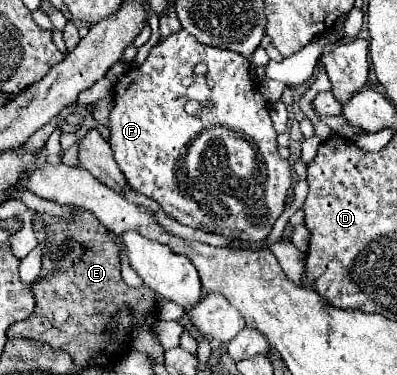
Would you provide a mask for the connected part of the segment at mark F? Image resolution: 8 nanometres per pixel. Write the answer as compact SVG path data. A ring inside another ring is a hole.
M185 30L171 34L153 46L141 66L131 68L115 84L109 144L131 188L159 202L169 218L231 240L259 242L267 238L275 220L283 214L285 198L291 188L291 166L277 152L277 132L269 118L269 104L261 98L247 70L249 60L241 54L199 44ZM187 100L201 104L195 116L185 112ZM209 126L225 126L243 134L257 154L253 174L241 178L241 182L229 186L229 190L213 192L213 198L205 194L205 188L195 190L195 178L189 176L187 166L181 166L185 164L183 158L191 140Z

